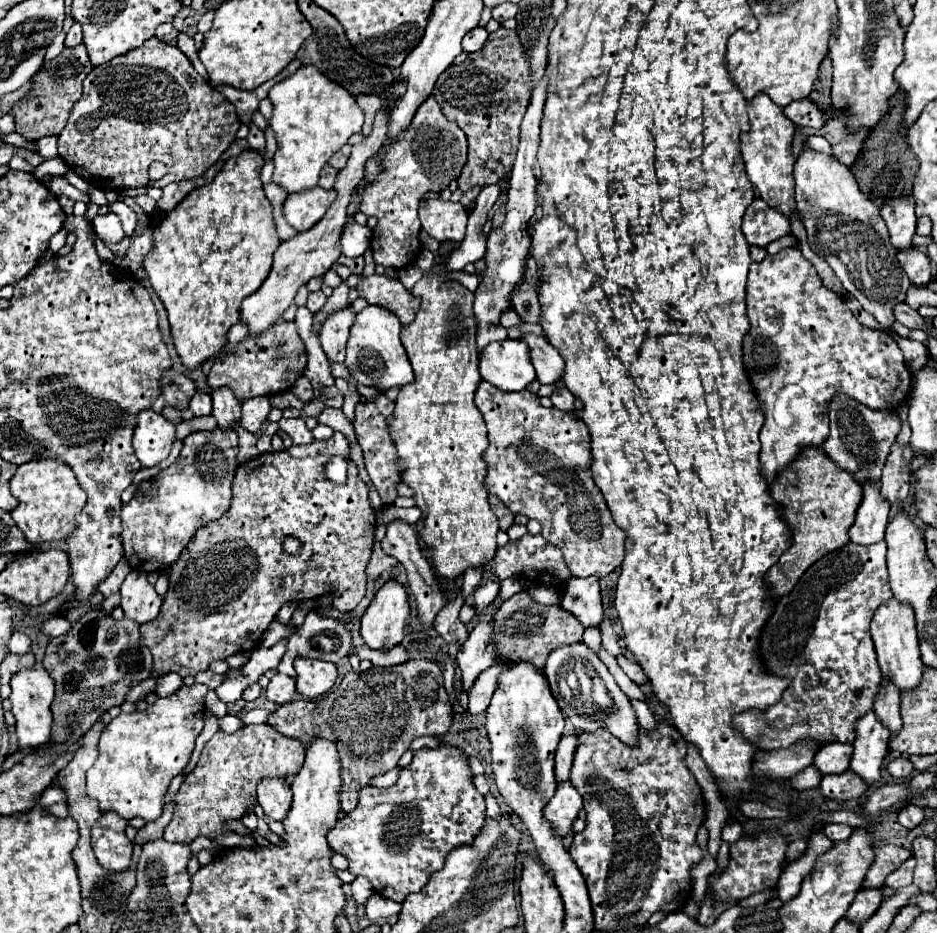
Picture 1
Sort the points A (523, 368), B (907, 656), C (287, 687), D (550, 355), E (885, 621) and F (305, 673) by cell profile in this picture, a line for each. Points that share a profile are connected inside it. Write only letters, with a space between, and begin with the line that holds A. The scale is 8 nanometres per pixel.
A
B E
C
D
F

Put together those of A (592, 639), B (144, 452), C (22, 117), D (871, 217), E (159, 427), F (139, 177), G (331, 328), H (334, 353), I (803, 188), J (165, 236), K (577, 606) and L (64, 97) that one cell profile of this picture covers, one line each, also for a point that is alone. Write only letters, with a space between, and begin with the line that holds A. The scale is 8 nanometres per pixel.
A
B E
C L
D I
F
G H
J
K

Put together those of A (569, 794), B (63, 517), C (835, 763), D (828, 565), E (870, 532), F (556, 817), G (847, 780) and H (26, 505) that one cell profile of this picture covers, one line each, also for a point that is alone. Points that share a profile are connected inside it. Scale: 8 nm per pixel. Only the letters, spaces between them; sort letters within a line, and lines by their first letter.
A F
B H
C
D
E
G

